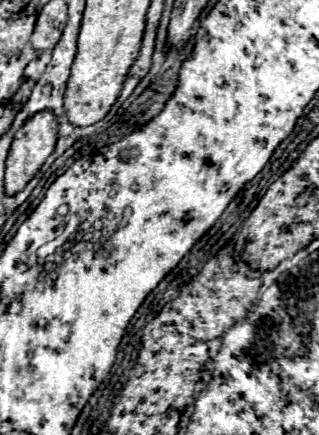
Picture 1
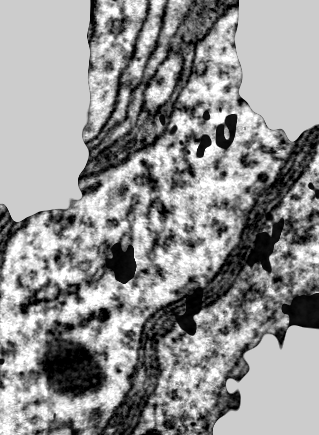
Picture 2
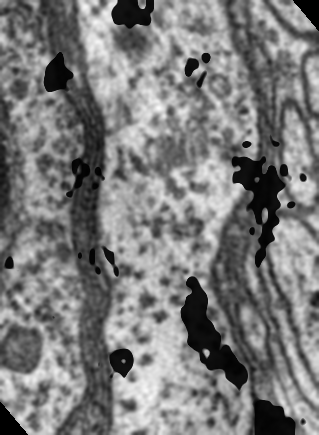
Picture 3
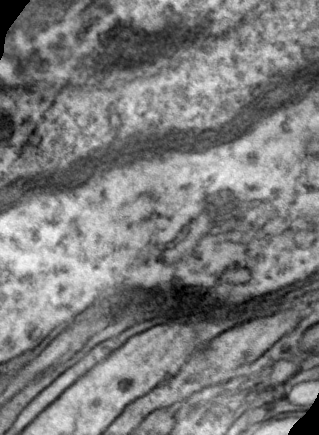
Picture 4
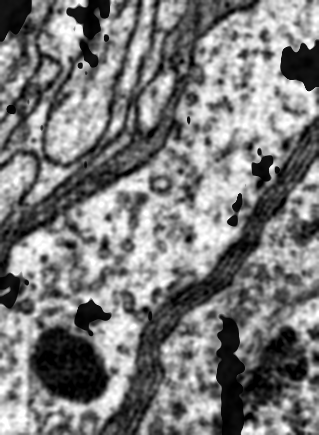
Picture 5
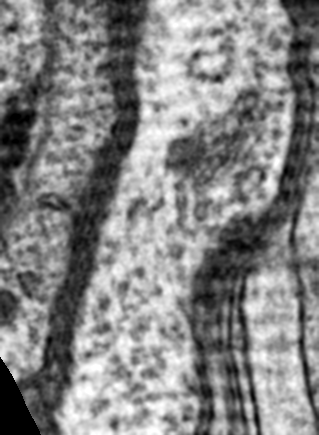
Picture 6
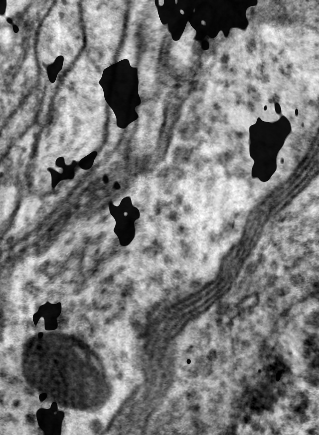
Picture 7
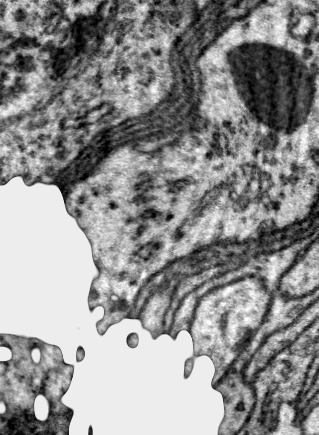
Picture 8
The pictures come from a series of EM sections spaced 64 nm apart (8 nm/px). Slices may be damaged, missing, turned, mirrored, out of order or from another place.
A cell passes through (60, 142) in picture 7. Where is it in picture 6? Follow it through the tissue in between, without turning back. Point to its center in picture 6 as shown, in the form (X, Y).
(288, 431)

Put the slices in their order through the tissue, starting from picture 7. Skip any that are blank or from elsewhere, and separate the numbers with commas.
7, 8, 5, 2, 3, 4, 6, 1

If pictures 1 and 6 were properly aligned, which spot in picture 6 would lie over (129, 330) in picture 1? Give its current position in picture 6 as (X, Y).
(135, 102)

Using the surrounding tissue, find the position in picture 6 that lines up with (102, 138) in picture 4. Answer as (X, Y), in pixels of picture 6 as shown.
(62, 219)

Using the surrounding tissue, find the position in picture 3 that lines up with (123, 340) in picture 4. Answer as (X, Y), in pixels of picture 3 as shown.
(274, 289)

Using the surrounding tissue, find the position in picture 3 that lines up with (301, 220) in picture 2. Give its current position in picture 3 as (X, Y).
(48, 307)

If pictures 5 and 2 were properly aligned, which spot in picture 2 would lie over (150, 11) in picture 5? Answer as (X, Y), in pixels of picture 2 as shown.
(154, 9)

